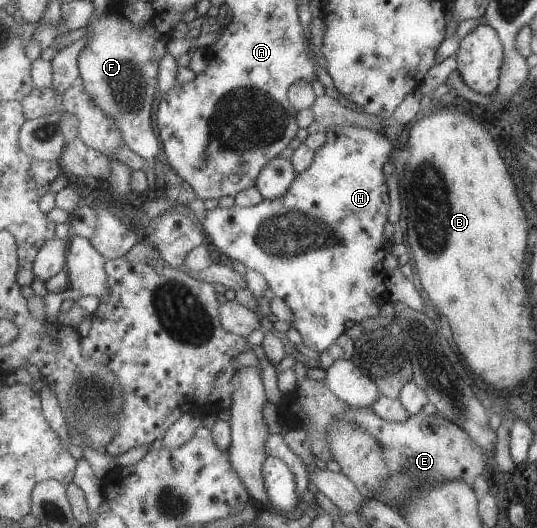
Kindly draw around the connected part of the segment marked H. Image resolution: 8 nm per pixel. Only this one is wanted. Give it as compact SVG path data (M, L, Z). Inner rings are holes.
M340 125L329 126L326 129L327 142L325 146L321 146L316 151L313 165L309 170L305 170L303 173L299 173L295 182L293 182L292 188L289 188L289 192L282 198L276 200L265 199L262 204L253 207L241 207L233 206L233 208L224 208L219 206L215 210L208 212L204 227L206 235L212 240L212 243L217 247L219 251L224 253L227 257L242 263L247 270L255 270L261 272L270 285L270 290L274 295L283 298L289 308L293 310L293 323L291 326L295 328L303 338L302 347L304 351L311 354L321 354L325 350L329 350L332 344L339 338L339 334L343 333L343 324L347 320L351 322L359 323L363 316L369 316L369 318L375 318L379 314L379 306L387 300L387 292L385 292L385 286L383 286L383 280L385 280L385 270L383 270L383 256L387 254L387 250L391 246L387 246L385 238L383 238L383 224L387 220L387 208L389 208L389 198L387 198L387 186L385 186L385 176L381 172L383 164L389 160L391 152L394 151L396 146L391 146L391 142L381 134L381 128L375 130L375 128L365 129L364 127L354 125Z

